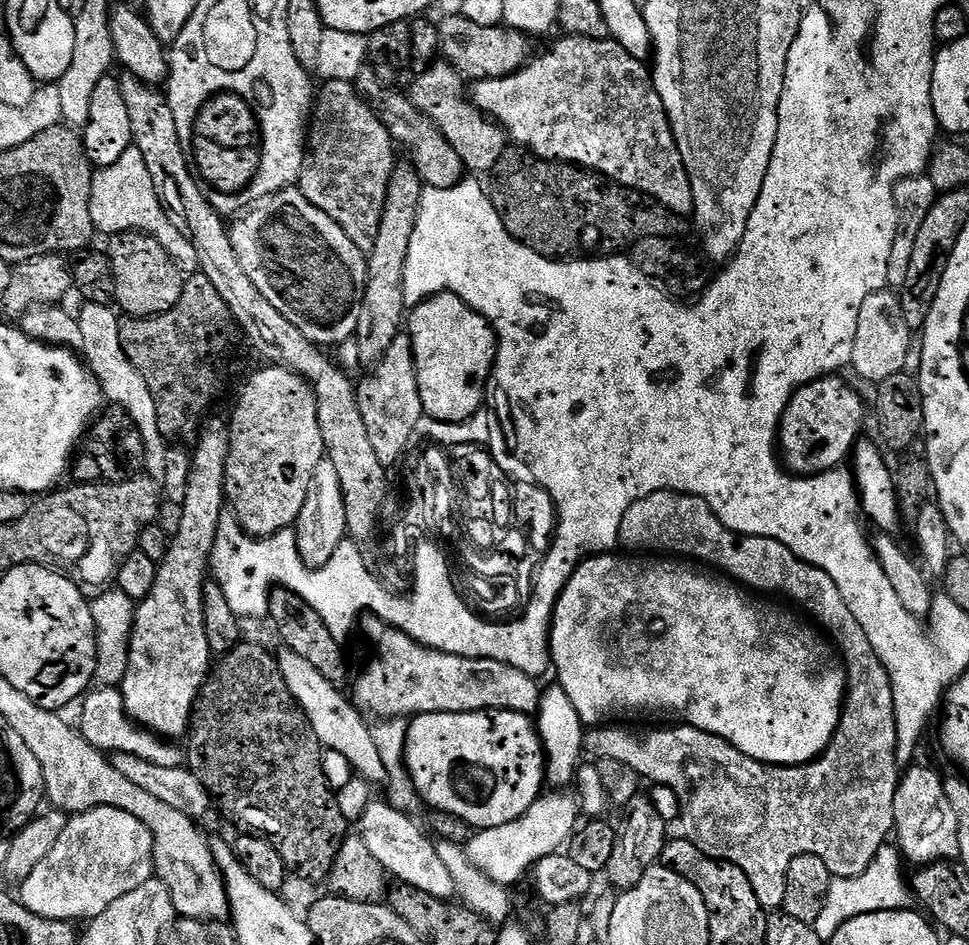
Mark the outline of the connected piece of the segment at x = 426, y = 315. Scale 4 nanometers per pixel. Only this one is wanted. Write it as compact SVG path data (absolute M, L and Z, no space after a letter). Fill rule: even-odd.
M439 292L437 296L429 296L411 309L406 320L406 332L412 337L418 394L422 398L425 417L438 422L464 424L482 408L484 387L490 384L494 372L496 331L492 328L492 323L453 292Z

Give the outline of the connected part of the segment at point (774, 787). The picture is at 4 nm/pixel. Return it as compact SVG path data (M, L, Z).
M655 492L634 502L634 506L626 510L626 518L622 518L620 544L636 554L675 554L689 561L701 560L709 564L704 566L731 578L737 585L745 589L753 588L748 589L753 593L777 592L801 604L813 616L811 619L831 637L842 657L846 669L846 699L844 711L840 713L840 725L828 743L828 749L810 764L763 764L742 754L722 738L687 726L672 726L676 728L652 732L648 737L635 736L624 728L612 728L616 726L596 726L587 733L587 751L592 751L596 760L614 758L623 762L645 781L652 780L653 785L661 784L674 790L680 803L680 820L684 824L683 835L686 839L698 846L702 854L738 866L738 870L750 878L750 886L754 886L754 894L758 894L758 902L766 910L783 909L790 862L802 854L822 858L833 877L854 878L862 874L862 870L874 862L874 854L878 854L878 850L885 847L893 835L896 826L894 794L900 785L902 769L896 763L896 719L890 674L886 674L886 666L882 666L874 646L870 646L866 630L862 630L850 606L846 606L842 590L834 586L834 578L830 578L826 570L810 566L774 538L739 536L731 532L716 517L714 510L710 510L706 501L697 496L687 496L684 492Z

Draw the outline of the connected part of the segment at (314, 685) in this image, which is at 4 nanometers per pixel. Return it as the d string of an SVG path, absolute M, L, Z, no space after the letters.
M289 650L282 652L278 656L282 678L286 678L286 686L290 686L290 694L294 694L306 718L310 718L310 726L314 726L314 734L318 734L321 745L329 752L342 754L357 777L367 780L372 786L383 785L388 775L386 766L382 766L382 757L378 755L378 746L374 746L369 721L345 693L344 696L340 693L342 691L337 685L327 681L305 658Z

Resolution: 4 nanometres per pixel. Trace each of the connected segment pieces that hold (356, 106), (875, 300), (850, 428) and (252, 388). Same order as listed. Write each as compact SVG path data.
M325 80L319 85L310 127L306 133L304 165L300 171L298 187L307 200L318 206L318 210L330 214L330 218L334 218L334 222L338 222L338 226L346 230L346 238L350 238L350 242L354 242L354 246L358 246L358 250L365 254L374 250L374 242L378 239L378 226L382 226L386 190L390 186L392 171L398 163L395 151L397 149L394 147L392 135L388 133L386 126L382 126L372 107L356 93L353 81Z
M885 290L875 292L862 302L862 310L858 310L858 330L854 334L854 354L850 365L851 371L856 371L864 380L869 380L872 386L878 385L886 378L894 378L894 374L905 371L909 367L908 355L913 355L914 344L912 348L913 329L906 326L904 311L900 305L899 295L895 291Z
M843 375L822 376L803 384L790 398L784 416L780 419L778 433L778 452L787 471L797 476L821 476L841 467L840 464L853 455L854 449L861 439L860 431L864 428L864 400L843 380Z
M264 366L261 372L254 373L232 412L224 475L224 495L241 528L257 538L292 528L298 514L302 514L302 506L306 506L310 478L314 478L314 470L318 470L318 462L325 456L322 430L318 426L316 389L297 372L279 366Z

